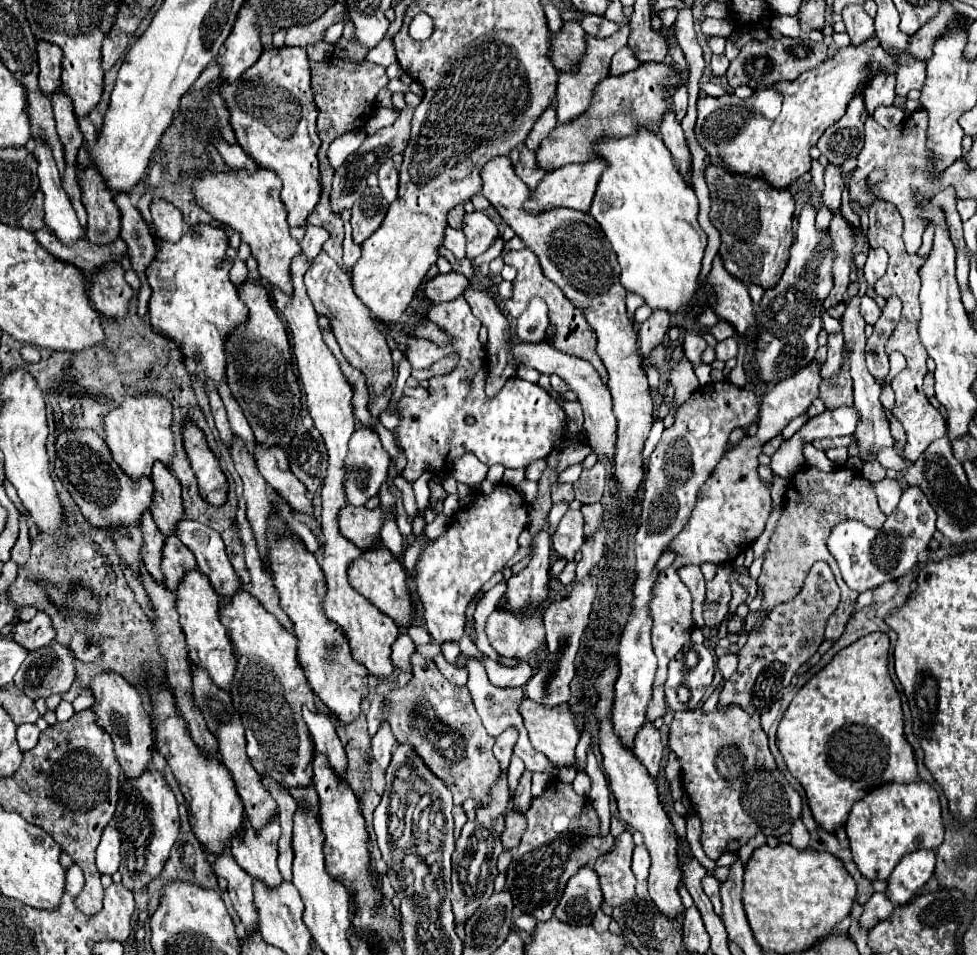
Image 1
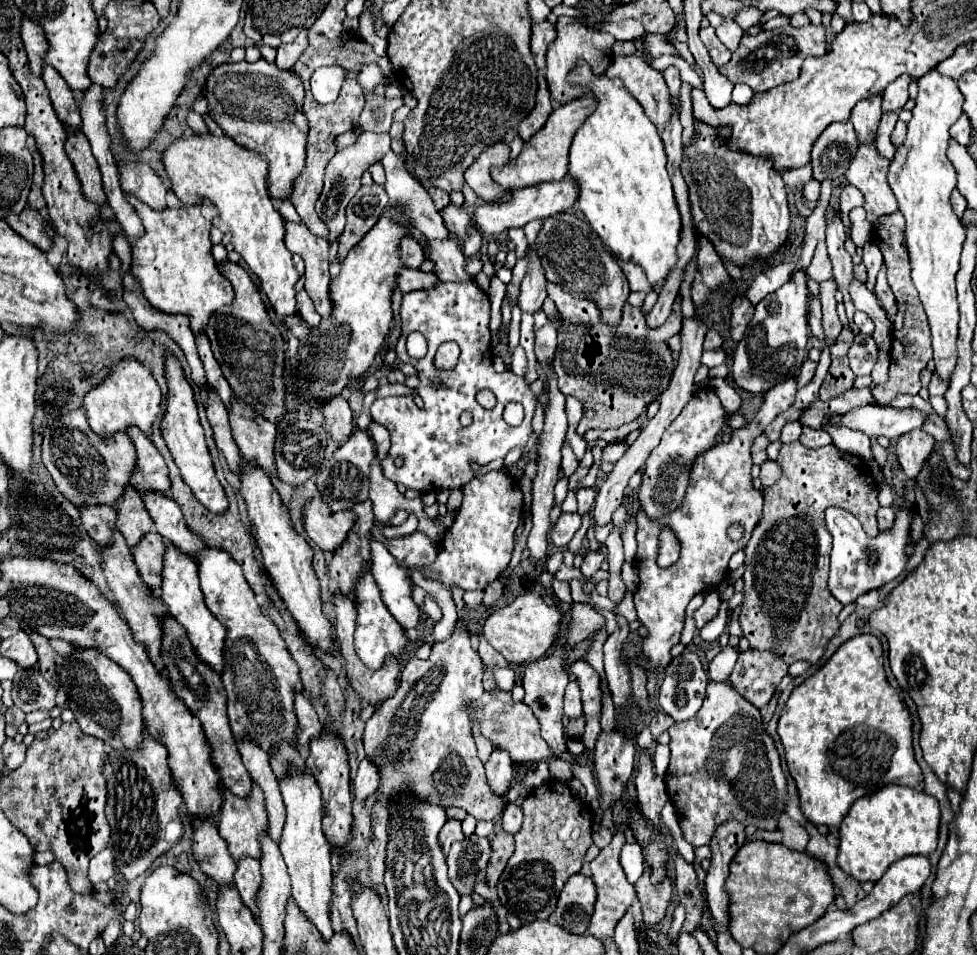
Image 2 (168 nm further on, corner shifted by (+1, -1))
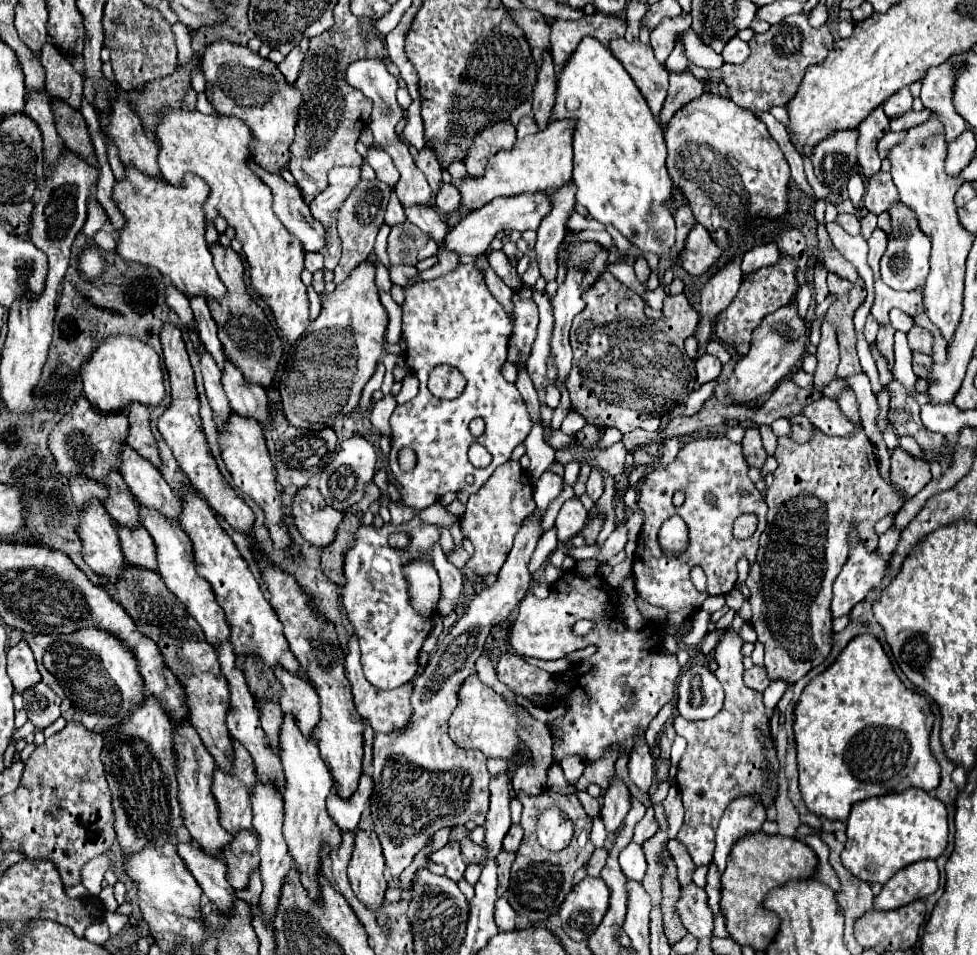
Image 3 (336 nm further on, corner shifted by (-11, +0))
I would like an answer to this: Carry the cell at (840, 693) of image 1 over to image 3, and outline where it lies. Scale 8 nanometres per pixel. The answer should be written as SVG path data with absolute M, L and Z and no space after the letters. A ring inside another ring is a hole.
M860 635L852 639L838 659L804 687L802 697L794 707L800 791L806 807L820 817L846 821L852 803L878 795L902 793L908 787L922 791L936 789L940 785L940 765L928 745L932 721L926 719L926 707L930 707L928 699L900 681L874 635Z

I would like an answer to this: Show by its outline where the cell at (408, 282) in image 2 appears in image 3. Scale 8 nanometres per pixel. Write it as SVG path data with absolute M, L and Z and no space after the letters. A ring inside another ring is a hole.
M390 265L388 273L390 273L390 281L394 285L406 285L418 273L418 269L412 265Z

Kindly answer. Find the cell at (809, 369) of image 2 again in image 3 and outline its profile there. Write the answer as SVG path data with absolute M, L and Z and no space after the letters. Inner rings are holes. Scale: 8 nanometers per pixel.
M798 369L798 371L792 375L792 381L794 381L798 387L802 387L802 389L808 389L808 387L812 387L812 383L814 383L814 377L812 377L810 373L806 373L806 371Z

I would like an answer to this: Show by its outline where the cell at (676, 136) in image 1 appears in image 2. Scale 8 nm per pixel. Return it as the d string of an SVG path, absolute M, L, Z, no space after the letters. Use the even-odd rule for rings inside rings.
M640 54L634 56L614 56L606 70L608 78L620 78L626 90L642 104L646 116L664 130L672 118L672 102L668 86L662 72L654 70L642 60Z

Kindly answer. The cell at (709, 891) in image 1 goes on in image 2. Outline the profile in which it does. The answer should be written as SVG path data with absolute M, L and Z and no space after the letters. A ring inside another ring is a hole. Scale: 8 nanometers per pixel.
M676 858L676 892L678 900L686 906L686 920L682 930L696 930L700 926L700 920L706 910L706 892L698 884L698 876L692 864L688 864L684 858Z

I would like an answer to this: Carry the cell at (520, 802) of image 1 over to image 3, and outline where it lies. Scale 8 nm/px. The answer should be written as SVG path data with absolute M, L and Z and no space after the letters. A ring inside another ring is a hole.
M512 825L510 827L510 831L506 833L506 837L504 837L504 843L502 843L502 849L506 851L506 853L514 853L516 849L518 849L518 845L520 845L520 841L522 841L522 829L520 829L520 825Z

